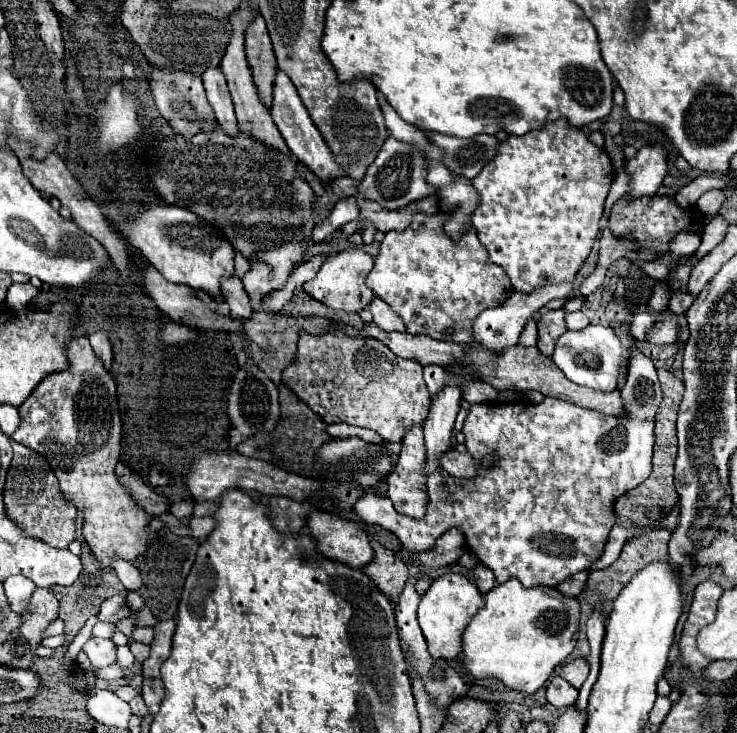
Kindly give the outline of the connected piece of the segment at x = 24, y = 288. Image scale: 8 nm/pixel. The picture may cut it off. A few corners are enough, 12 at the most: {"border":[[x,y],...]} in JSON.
{"border":[[12,284],[6,304],[12,310],[24,308],[38,288],[32,284]]}

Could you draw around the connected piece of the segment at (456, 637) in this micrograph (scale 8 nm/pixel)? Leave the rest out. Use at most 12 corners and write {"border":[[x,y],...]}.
{"border":[[460,572],[432,582],[418,622],[434,658],[460,654],[484,594]]}

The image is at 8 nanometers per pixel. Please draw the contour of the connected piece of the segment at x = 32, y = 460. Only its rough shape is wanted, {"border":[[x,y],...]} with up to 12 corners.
{"border":[[18,442],[6,514],[54,548],[74,540],[76,508],[46,458]]}

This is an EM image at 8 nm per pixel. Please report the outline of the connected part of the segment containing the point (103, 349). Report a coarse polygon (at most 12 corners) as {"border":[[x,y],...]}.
{"border":[[94,332],[90,338],[92,350],[111,366],[110,340],[104,332]]}

